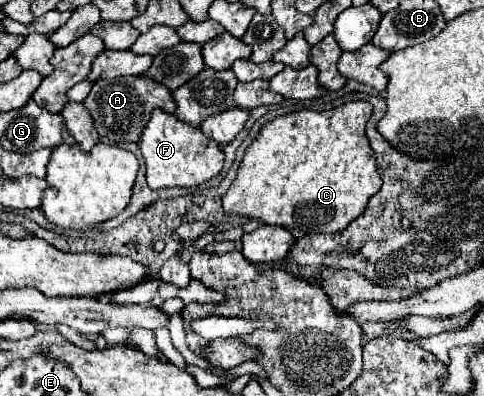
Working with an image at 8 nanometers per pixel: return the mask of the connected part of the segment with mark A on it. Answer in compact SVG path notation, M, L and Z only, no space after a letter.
M145 74L123 76L123 78L113 78L113 80L99 80L99 82L95 82L93 90L89 92L89 96L83 104L91 112L99 136L105 136L115 144L137 142L155 108L161 108L163 112L169 112L169 114L175 112L175 102L173 102L171 90L163 88L163 84L151 80Z

